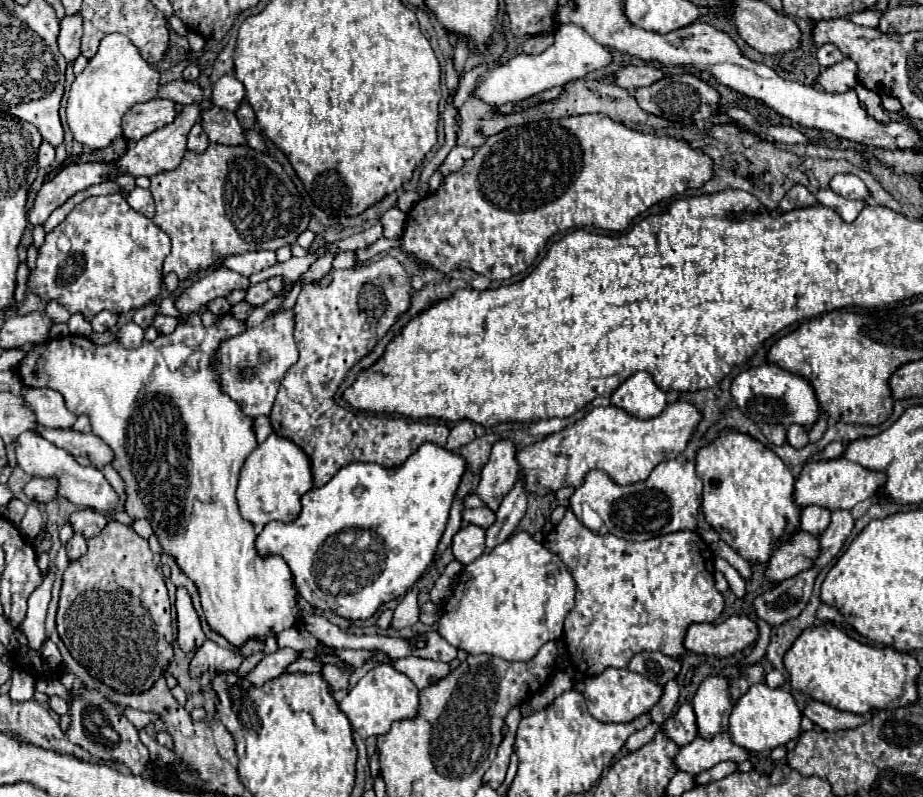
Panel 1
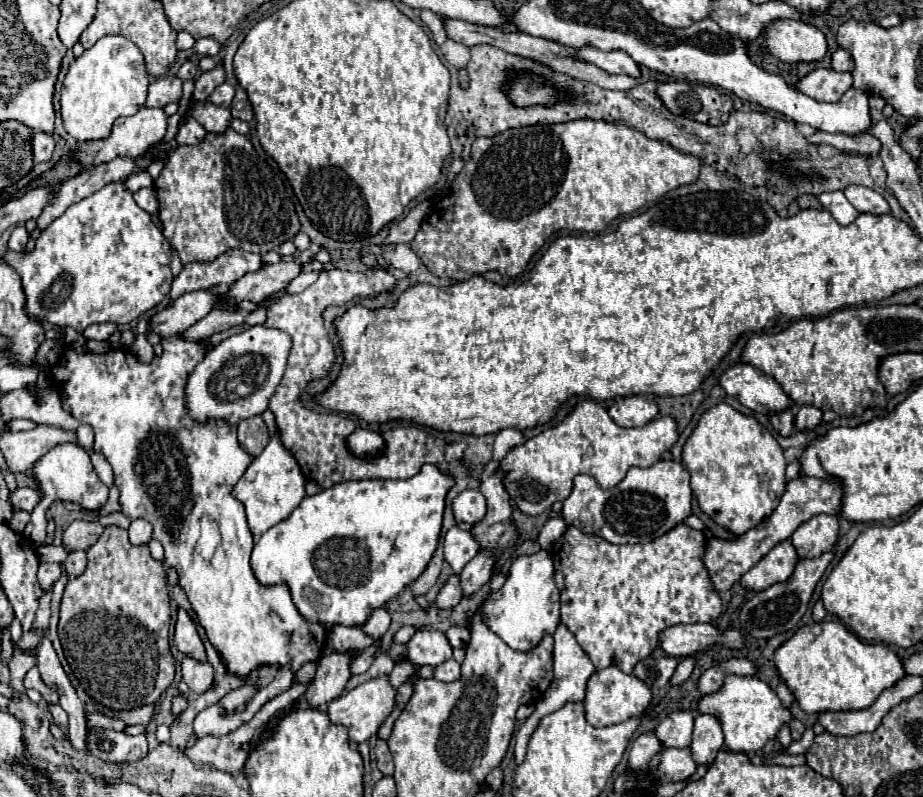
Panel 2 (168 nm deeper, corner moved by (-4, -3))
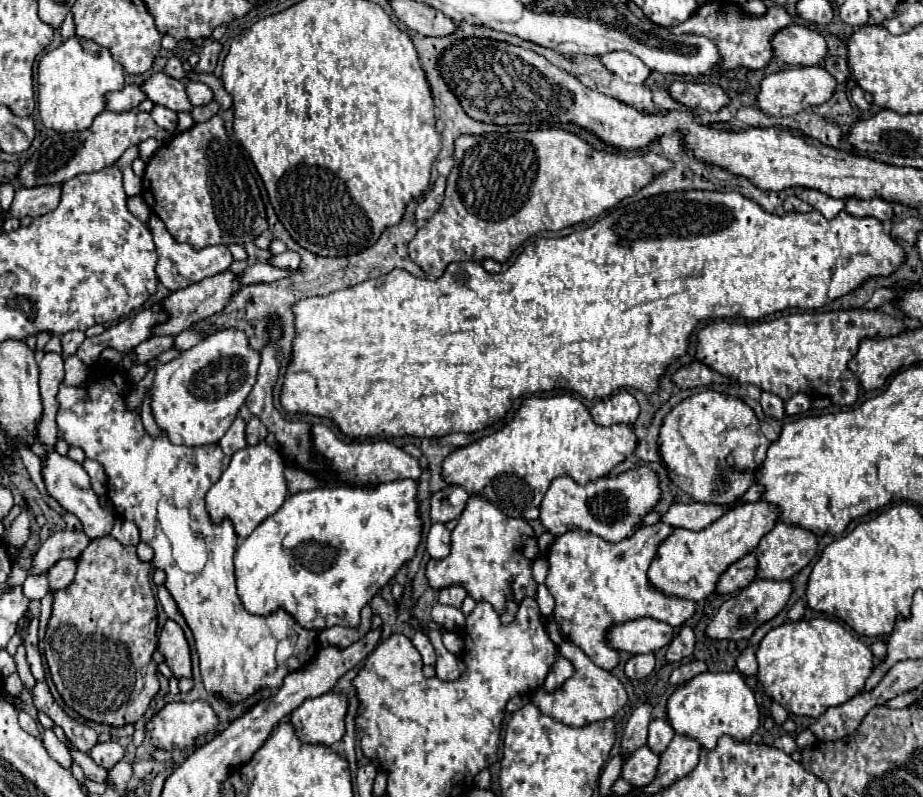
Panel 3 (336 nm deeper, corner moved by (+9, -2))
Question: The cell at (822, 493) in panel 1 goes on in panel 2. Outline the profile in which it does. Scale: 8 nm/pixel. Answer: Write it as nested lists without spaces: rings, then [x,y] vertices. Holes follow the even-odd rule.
[[[802,475],[786,485],[786,493],[780,499],[780,505],[776,507],[776,513],[760,529],[752,529],[744,533],[744,537],[738,537],[734,541],[724,541],[712,537],[706,543],[706,555],[704,555],[704,565],[712,577],[712,583],[718,593],[730,589],[734,581],[738,581],[750,567],[754,567],[776,543],[786,541],[792,537],[792,533],[810,517],[828,513],[828,515],[840,515],[842,511],[842,497],[844,497],[844,485],[842,479],[828,477],[828,479],[818,479],[818,477],[808,477]]]

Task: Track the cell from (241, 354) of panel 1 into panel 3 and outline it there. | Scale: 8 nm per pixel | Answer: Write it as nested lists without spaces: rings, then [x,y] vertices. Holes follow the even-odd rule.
[[[219,330],[171,362],[159,364],[151,386],[151,414],[157,426],[167,434],[171,444],[217,444],[251,392],[259,364],[261,356],[249,348],[247,336],[231,330]]]

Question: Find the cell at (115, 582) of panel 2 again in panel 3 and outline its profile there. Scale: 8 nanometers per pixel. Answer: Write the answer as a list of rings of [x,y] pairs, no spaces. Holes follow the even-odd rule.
[[[113,536],[91,540],[77,558],[77,576],[65,590],[55,592],[53,614],[45,634],[45,660],[63,702],[81,718],[125,726],[143,718],[149,702],[159,692],[157,666],[151,654],[157,648],[157,602],[151,590],[151,564],[137,558],[135,546],[125,546]]]

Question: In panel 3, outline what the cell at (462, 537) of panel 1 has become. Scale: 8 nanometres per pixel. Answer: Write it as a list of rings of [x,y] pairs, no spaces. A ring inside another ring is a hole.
[[[433,524],[427,534],[427,552],[431,558],[445,558],[451,552],[451,534],[443,524]]]

